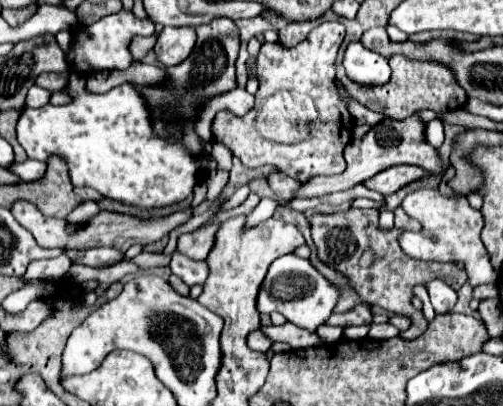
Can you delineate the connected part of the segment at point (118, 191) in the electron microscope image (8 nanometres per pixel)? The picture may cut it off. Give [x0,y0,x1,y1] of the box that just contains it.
[17,73,199,209]

